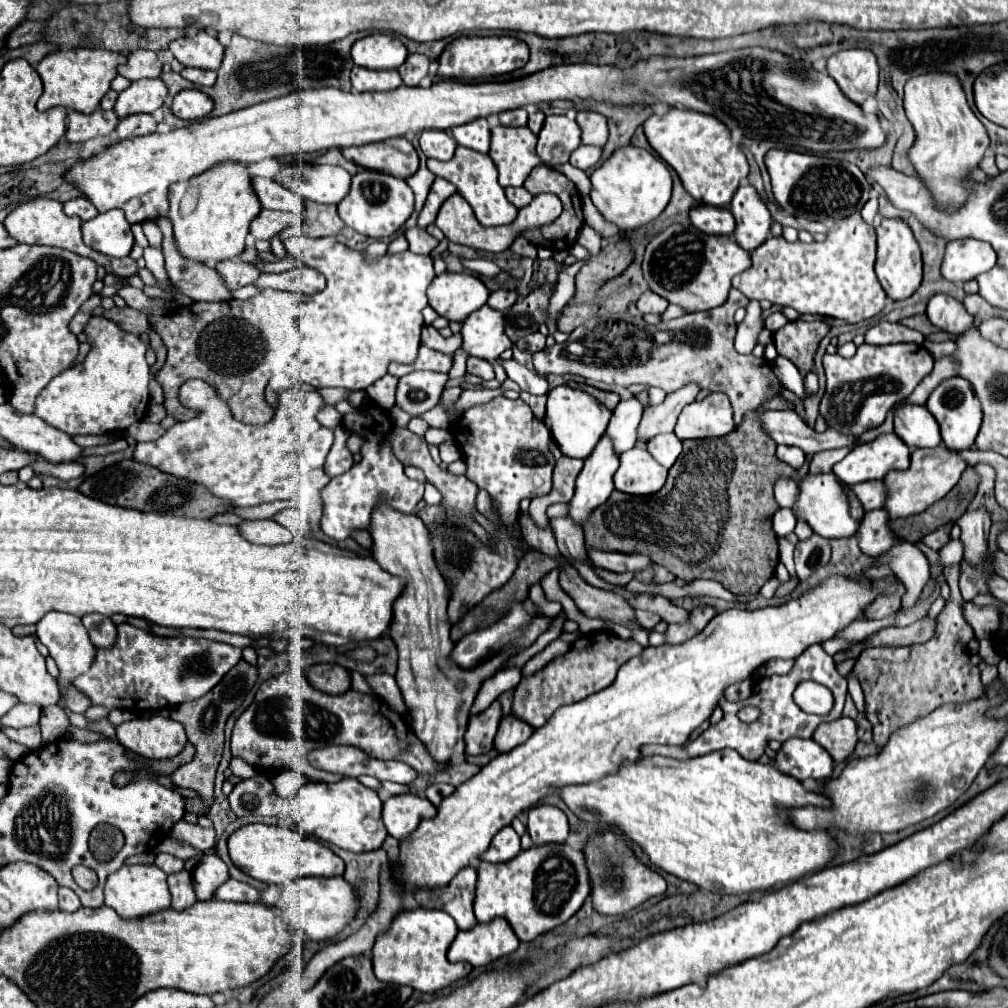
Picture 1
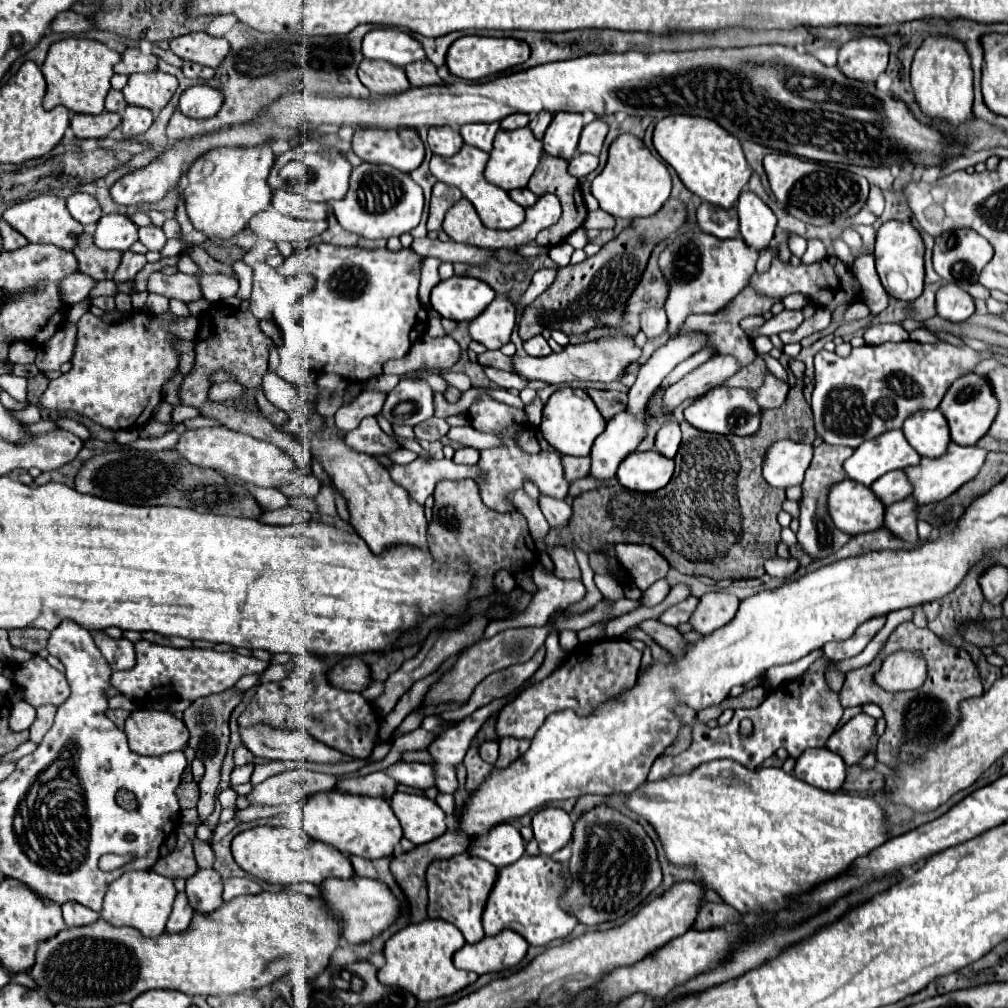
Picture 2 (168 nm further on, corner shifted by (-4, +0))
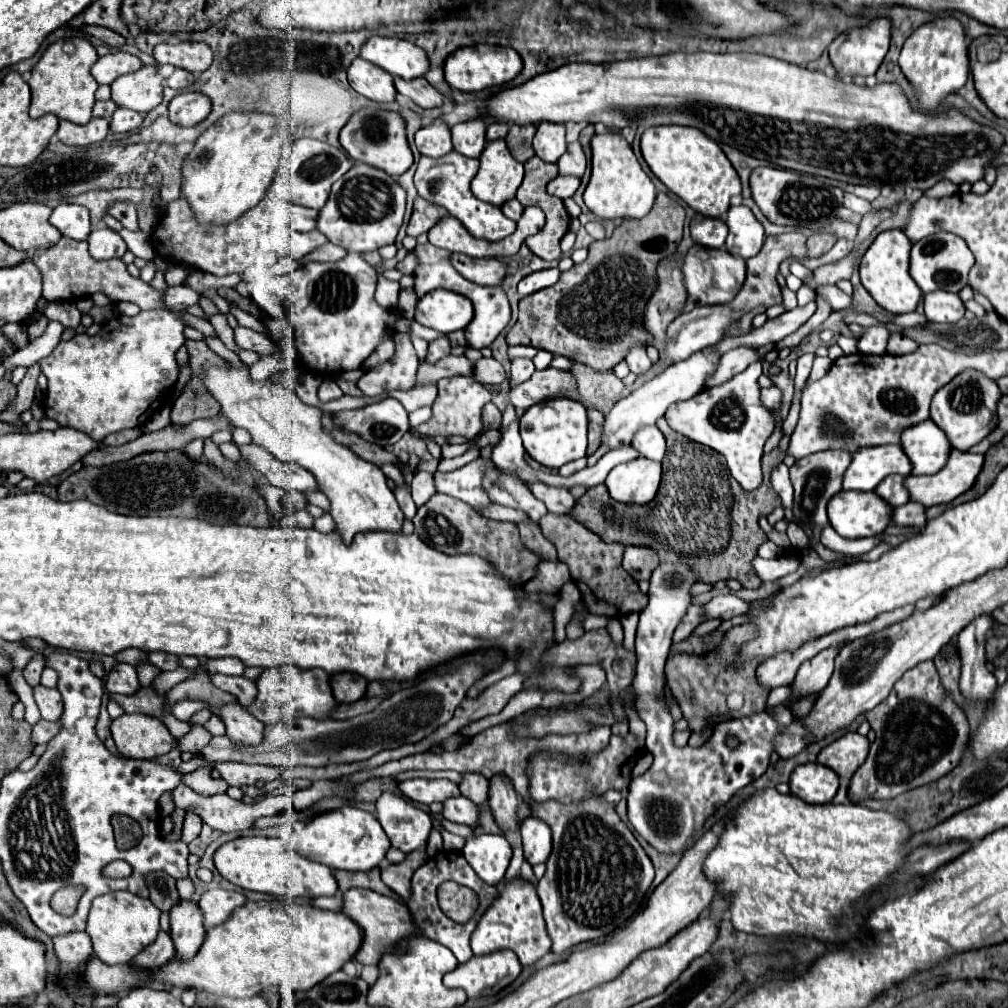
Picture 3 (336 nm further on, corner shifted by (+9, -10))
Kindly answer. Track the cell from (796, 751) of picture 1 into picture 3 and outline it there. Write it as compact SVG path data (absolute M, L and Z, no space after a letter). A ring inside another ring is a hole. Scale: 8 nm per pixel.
M819 763L797 765L789 777L791 793L805 803L831 803L839 789L839 777L833 769Z

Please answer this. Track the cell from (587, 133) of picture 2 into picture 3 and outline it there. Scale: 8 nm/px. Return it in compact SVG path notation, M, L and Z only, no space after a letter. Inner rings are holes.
M579 141L569 143L567 145L567 151L559 157L557 165L559 165L559 173L561 175L577 175L577 177L583 177L587 159L585 159L585 153L583 153L581 143Z

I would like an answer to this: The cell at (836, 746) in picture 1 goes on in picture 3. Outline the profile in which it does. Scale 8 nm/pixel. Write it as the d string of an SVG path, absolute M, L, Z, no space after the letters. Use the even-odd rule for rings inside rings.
M849 731L837 741L823 747L817 761L833 769L841 779L851 779L853 773L859 769L859 765L865 761L867 753L869 753L867 737Z

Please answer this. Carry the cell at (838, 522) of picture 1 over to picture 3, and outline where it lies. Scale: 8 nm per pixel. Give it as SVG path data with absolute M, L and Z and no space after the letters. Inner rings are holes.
M839 491L827 505L829 523L845 539L881 535L891 521L891 511L873 491Z

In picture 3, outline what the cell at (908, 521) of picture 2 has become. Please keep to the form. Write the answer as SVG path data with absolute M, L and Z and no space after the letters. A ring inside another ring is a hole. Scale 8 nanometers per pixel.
M909 501L901 507L895 507L893 515L891 515L891 523L897 527L923 527L927 523L925 507L919 503L913 503L913 501Z

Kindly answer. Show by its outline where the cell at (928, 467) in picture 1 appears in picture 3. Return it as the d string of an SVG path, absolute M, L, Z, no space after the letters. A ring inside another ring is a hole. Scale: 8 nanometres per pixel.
M951 449L947 465L927 477L905 477L905 489L911 495L911 501L921 503L923 507L933 507L941 503L951 503L955 497L965 493L979 475L983 465L983 455Z

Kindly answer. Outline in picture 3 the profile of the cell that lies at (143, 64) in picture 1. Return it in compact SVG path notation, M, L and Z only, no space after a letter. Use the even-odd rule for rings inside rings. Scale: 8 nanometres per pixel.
M113 51L109 55L99 57L99 61L93 65L91 71L93 71L93 77L97 79L97 83L111 85L117 77L135 73L141 67L143 67L143 63L135 55L123 53L123 51Z

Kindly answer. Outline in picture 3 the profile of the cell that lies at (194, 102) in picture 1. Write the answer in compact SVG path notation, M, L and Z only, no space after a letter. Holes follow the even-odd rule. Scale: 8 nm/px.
M179 93L169 103L169 119L181 127L193 127L211 113L211 99L203 93Z

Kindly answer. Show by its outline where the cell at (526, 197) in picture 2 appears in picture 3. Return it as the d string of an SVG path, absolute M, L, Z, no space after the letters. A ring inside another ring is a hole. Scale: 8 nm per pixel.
M511 199L511 201L507 201L507 203L501 205L501 211L505 213L505 217L517 221L521 217L521 213L523 213L523 205L517 199Z

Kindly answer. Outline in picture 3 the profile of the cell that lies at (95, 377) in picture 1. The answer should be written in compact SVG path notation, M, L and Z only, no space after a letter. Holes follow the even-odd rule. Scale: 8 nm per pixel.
M155 309L141 311L139 315L114 316L107 321L97 335L75 335L69 341L61 341L53 353L39 361L43 375L49 379L45 397L45 415L55 419L63 427L73 427L87 433L95 441L103 441L107 435L129 427L141 427L151 419L167 391L177 381L175 353L185 343L185 323L171 311Z

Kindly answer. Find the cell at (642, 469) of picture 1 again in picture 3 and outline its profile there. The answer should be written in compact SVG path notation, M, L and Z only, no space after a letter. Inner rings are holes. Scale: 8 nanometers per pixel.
M637 457L613 467L605 479L609 495L623 503L649 503L661 481L661 463Z

